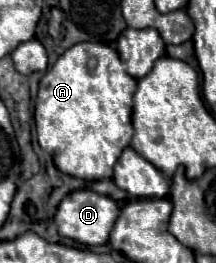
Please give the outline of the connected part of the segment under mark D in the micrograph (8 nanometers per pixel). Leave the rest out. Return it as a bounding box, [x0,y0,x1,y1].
[55,190,119,246]

